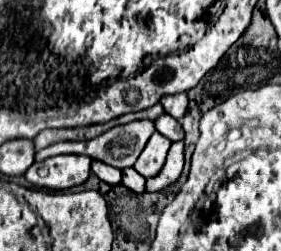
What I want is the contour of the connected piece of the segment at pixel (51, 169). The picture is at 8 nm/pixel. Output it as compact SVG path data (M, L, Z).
M53 156L43 162L33 162L25 178L35 188L67 190L83 184L91 174L91 158L87 156Z

